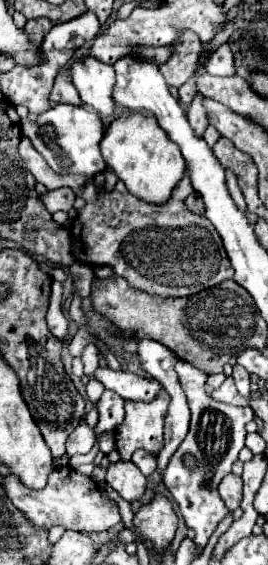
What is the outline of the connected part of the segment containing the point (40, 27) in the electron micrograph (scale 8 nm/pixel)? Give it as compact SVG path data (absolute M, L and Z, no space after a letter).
M38 18L38 20L28 20L22 30L26 32L26 36L30 36L30 40L34 40L34 44L40 44L46 36L46 30L50 30L50 28L52 28L50 20Z

